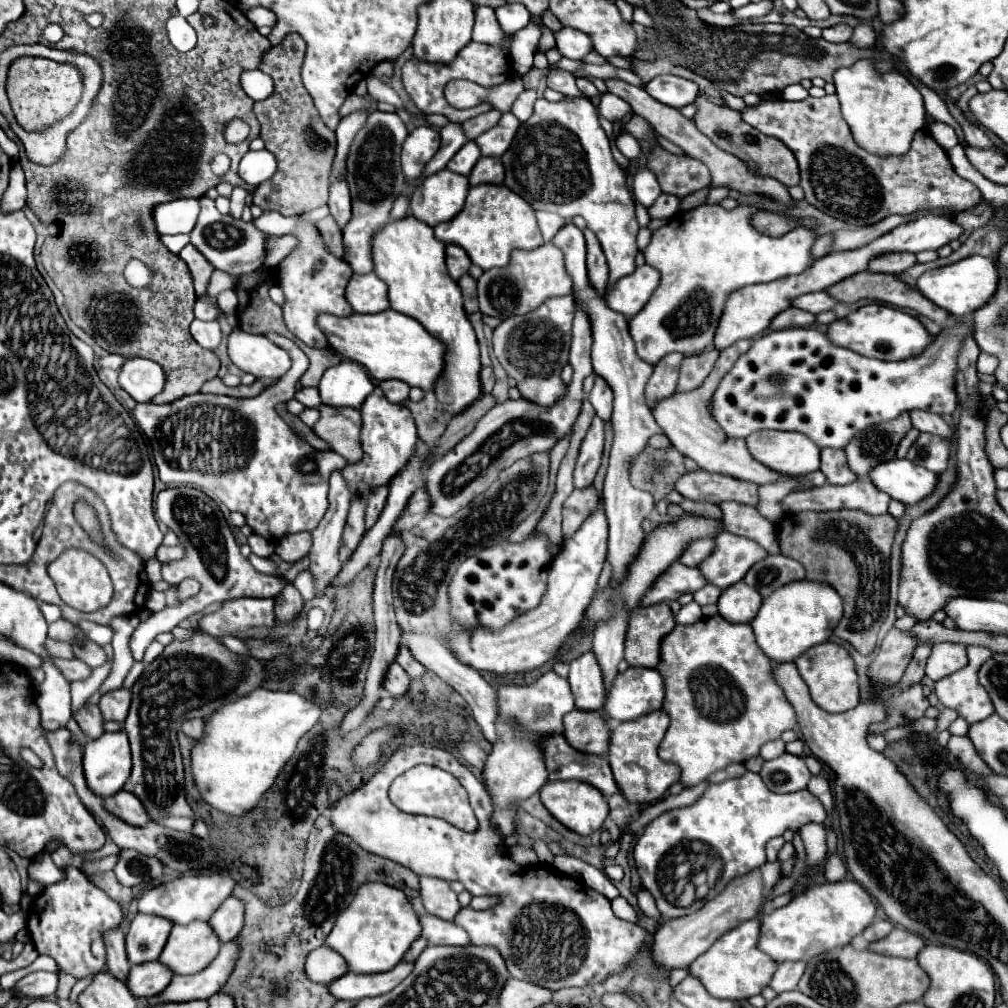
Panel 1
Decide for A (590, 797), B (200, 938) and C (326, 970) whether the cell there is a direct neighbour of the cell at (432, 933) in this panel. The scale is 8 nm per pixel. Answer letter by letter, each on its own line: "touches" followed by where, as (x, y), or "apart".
A: apart
B: apart
C: apart

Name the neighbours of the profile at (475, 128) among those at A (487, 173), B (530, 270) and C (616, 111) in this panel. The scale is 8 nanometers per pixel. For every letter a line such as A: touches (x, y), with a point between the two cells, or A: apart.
A: apart
B: apart
C: apart

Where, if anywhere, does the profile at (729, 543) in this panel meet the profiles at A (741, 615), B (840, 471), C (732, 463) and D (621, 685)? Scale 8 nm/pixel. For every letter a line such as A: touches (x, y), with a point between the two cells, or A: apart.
A: touches (732, 584)
B: apart
C: apart
D: apart

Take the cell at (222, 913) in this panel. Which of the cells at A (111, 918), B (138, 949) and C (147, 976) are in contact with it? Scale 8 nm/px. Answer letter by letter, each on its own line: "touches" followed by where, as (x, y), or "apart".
A: apart
B: apart
C: apart

